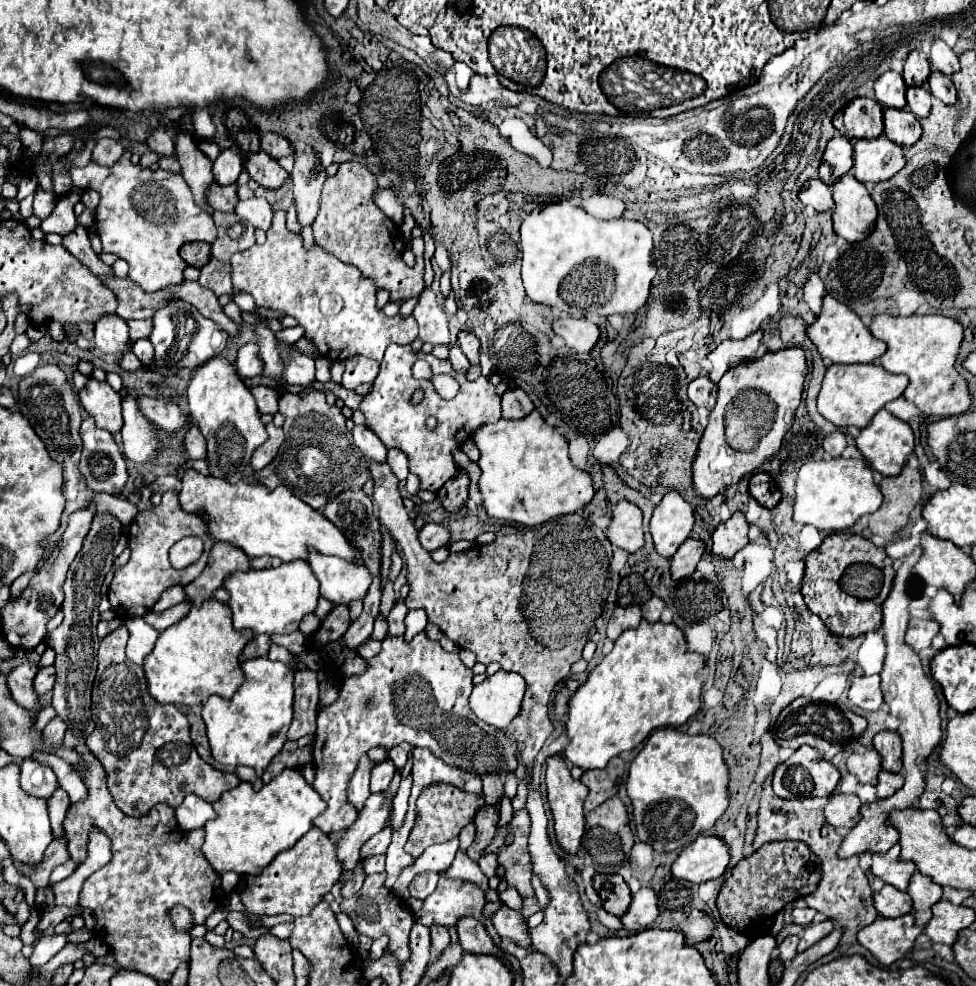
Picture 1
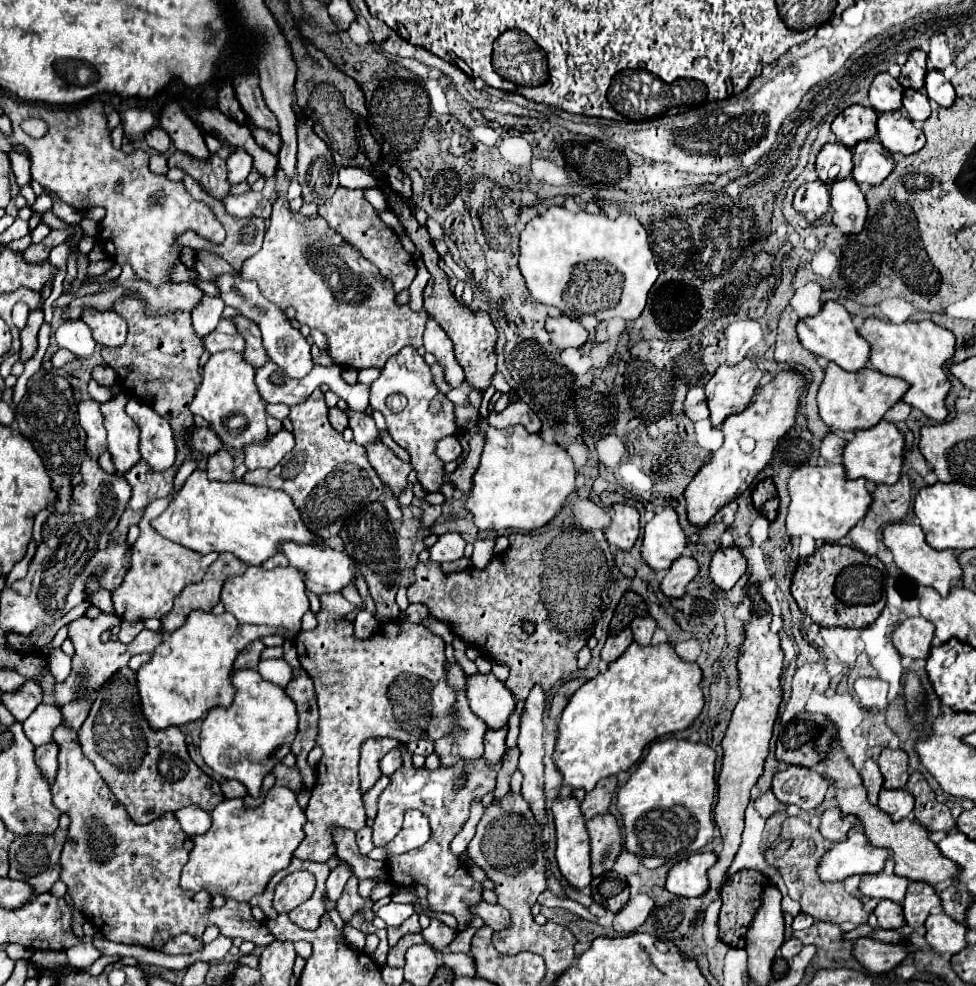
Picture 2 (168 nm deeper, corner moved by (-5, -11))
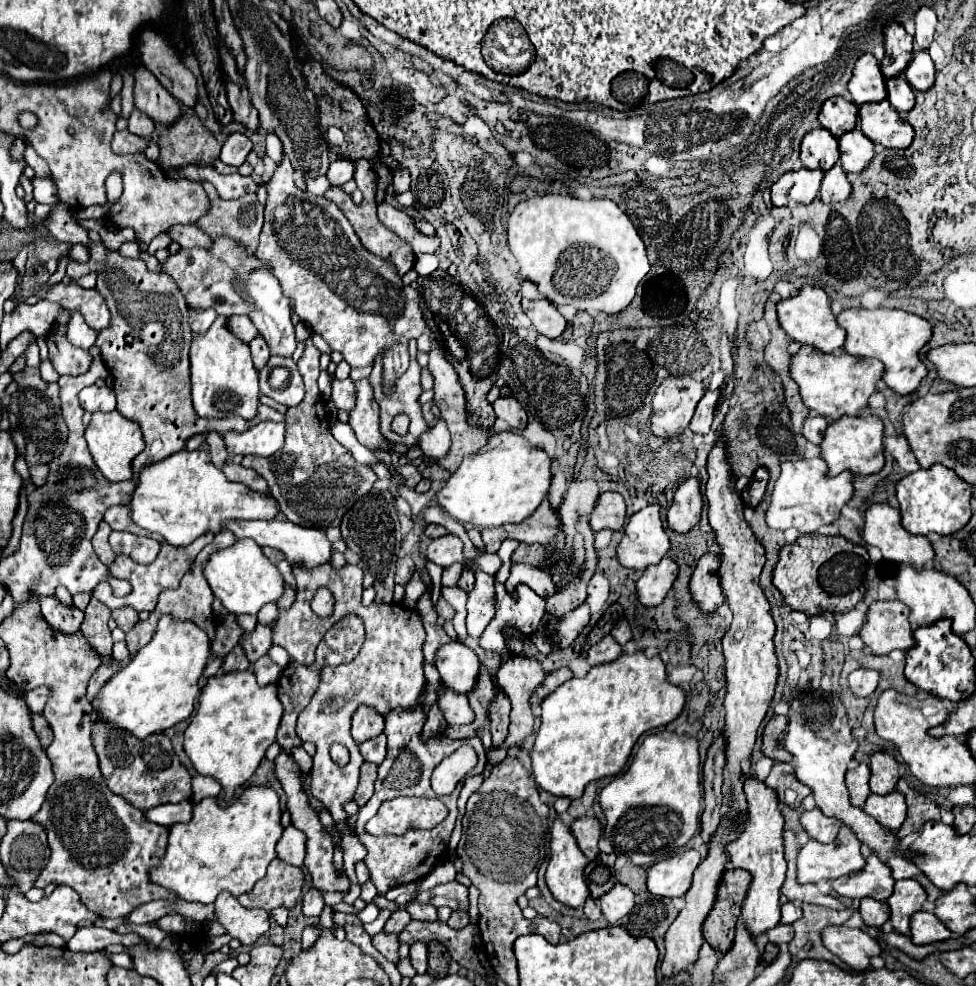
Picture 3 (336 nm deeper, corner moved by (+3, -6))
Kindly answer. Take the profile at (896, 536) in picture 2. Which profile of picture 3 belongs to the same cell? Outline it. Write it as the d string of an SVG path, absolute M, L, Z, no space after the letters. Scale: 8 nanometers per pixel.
M872 504L866 510L866 522L864 522L862 536L870 546L880 548L884 558L890 562L906 564L916 570L924 570L924 566L934 560L934 548L932 548L930 540L926 536L908 534L908 530L904 530L904 526L900 524L900 512L888 504Z

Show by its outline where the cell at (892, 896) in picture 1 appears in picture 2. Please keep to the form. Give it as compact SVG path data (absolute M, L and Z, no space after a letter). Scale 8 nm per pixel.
M880 901L878 907L874 909L874 915L878 917L880 929L900 929L904 925L902 905L894 901Z

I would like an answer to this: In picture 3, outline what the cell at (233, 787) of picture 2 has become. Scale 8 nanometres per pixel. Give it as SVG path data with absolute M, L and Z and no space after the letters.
M194 776L192 778L192 786L194 786L194 798L192 802L200 802L202 798L210 798L210 796L218 796L222 792L220 782L216 782L210 776Z

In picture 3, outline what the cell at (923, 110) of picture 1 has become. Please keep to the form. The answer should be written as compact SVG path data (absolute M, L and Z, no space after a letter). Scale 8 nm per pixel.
M902 76L890 78L886 82L886 88L888 88L888 102L898 112L910 112L914 108L914 90Z

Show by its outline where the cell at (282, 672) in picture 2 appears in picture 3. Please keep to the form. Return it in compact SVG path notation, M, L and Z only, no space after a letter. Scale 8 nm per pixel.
M262 656L254 662L254 674L260 684L276 684L280 672L282 672L282 668L278 664L274 664L268 656Z

